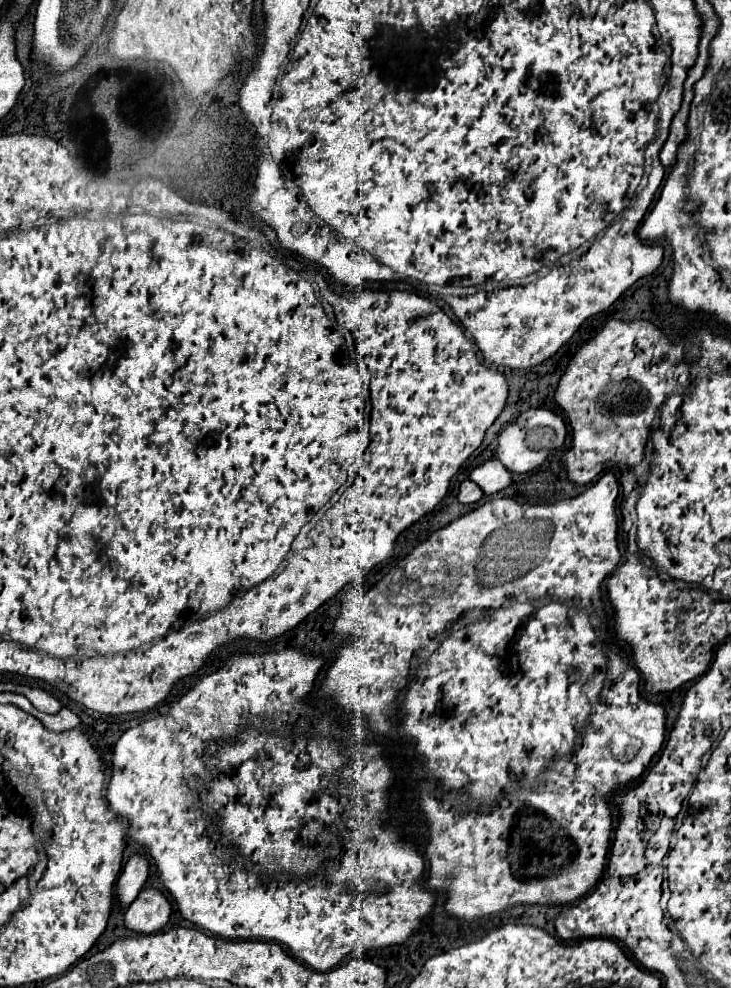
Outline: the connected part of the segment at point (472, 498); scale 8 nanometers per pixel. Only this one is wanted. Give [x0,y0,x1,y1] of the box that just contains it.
[458,479,482,503]

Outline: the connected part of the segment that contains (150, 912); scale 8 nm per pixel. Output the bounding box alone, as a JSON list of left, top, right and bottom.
[124,887,172,935]

